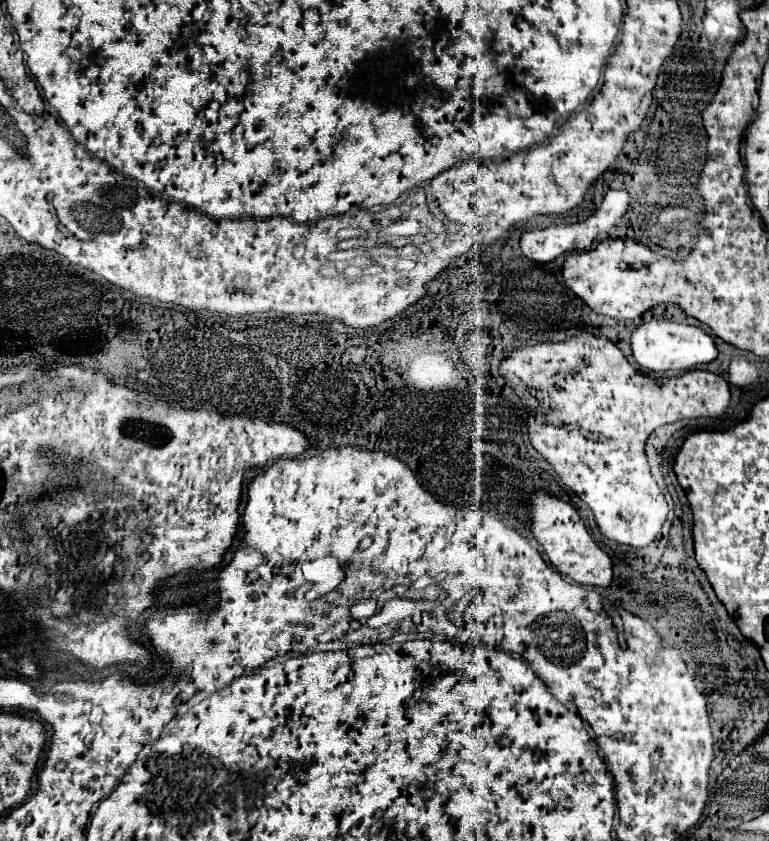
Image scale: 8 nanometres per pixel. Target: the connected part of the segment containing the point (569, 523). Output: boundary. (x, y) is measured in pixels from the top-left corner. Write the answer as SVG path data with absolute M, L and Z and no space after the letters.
M547 494L531 496L531 520L533 520L533 536L545 548L551 564L579 584L591 586L609 586L611 584L611 558L605 550L597 546L593 536L587 532L583 520L579 518L577 509L570 503L557 500Z

